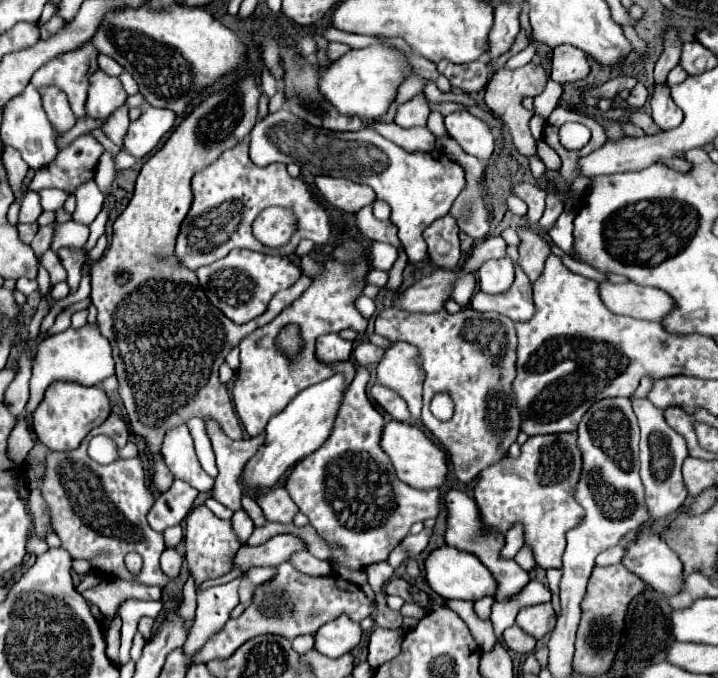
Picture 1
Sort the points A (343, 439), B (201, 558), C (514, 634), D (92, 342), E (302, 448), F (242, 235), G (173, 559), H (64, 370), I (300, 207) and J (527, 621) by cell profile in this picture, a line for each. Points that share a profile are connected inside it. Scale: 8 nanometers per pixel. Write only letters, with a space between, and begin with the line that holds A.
A
B
C
D H
E
F I
G
J

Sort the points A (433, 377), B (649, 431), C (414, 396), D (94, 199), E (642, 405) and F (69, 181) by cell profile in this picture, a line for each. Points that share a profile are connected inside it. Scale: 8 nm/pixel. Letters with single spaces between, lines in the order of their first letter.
A
B E
C
D
F

